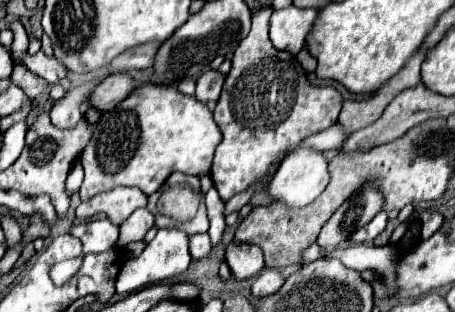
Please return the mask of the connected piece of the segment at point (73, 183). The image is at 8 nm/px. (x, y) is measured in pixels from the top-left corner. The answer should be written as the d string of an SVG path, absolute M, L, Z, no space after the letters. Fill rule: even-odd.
M75 164L73 166L73 170L69 172L69 176L67 176L67 188L69 190L73 190L73 192L77 192L77 188L81 186L81 182L83 182L83 168L79 166L79 164Z

